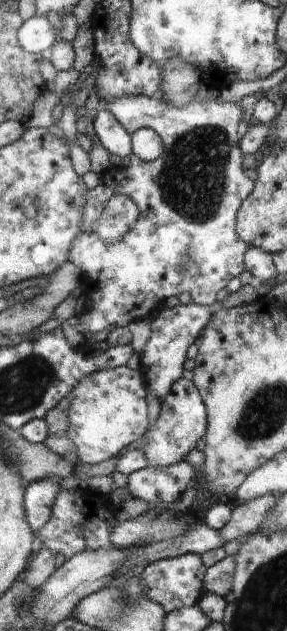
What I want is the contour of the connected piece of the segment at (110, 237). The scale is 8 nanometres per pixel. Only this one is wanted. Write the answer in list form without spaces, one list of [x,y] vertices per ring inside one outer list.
[[[121,193],[115,194],[99,216],[94,231],[107,244],[120,242],[135,225],[139,210],[133,200]]]

